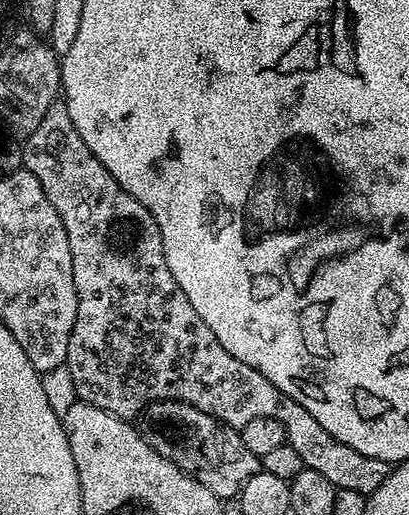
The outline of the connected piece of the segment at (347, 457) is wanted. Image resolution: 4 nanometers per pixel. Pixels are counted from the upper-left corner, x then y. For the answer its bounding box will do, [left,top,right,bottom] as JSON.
[22,99,392,495]

